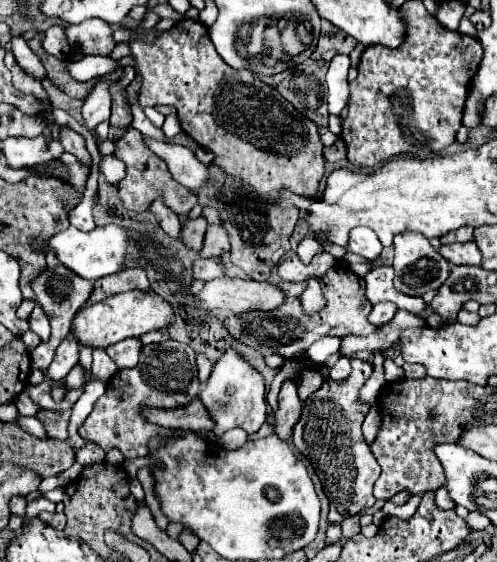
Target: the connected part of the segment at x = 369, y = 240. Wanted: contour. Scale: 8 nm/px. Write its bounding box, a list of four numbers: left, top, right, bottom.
[349,227,383,261]

